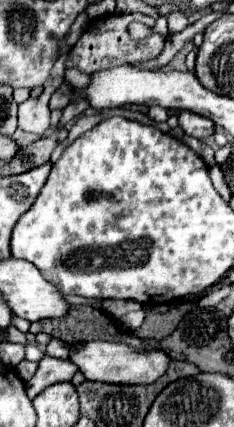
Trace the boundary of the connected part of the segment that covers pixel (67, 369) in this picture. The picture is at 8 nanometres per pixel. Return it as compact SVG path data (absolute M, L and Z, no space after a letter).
M44 356L38 362L36 374L26 382L26 394L30 400L34 400L44 388L58 384L58 382L68 382L76 374L76 366L70 360L58 360L52 356Z

